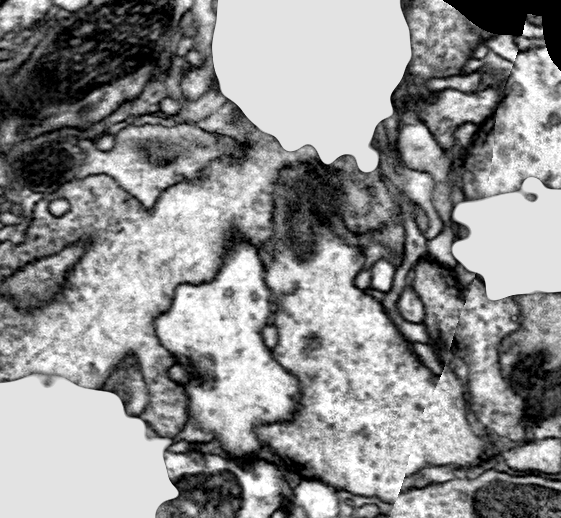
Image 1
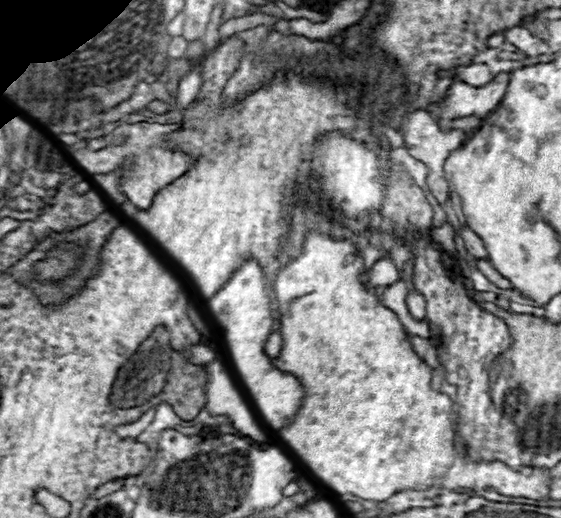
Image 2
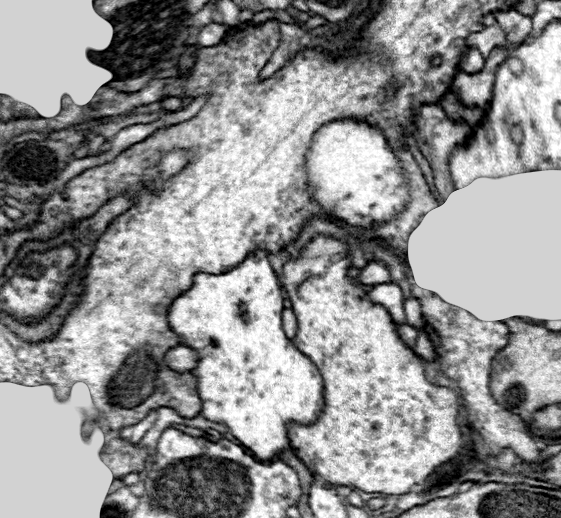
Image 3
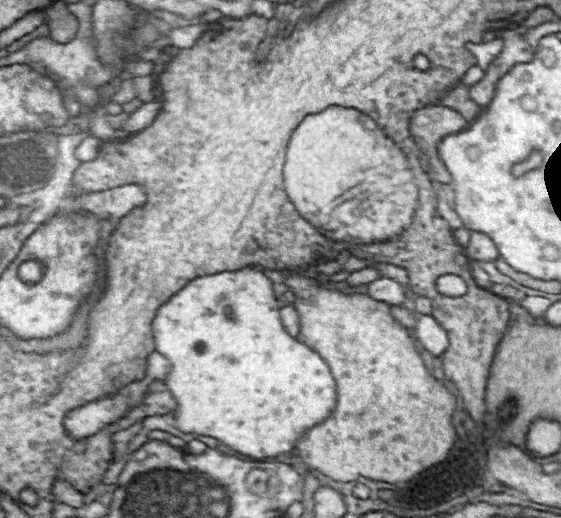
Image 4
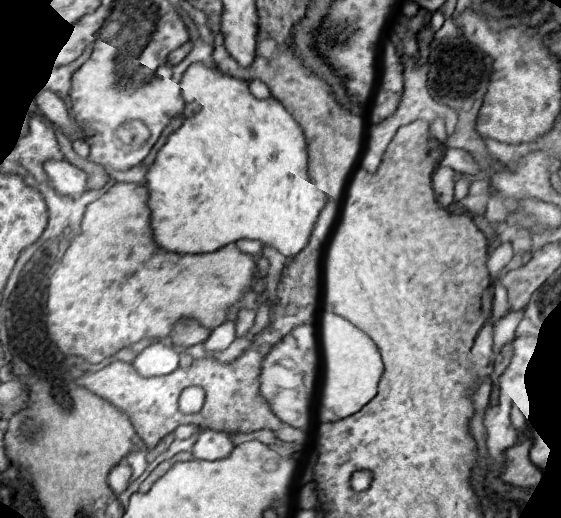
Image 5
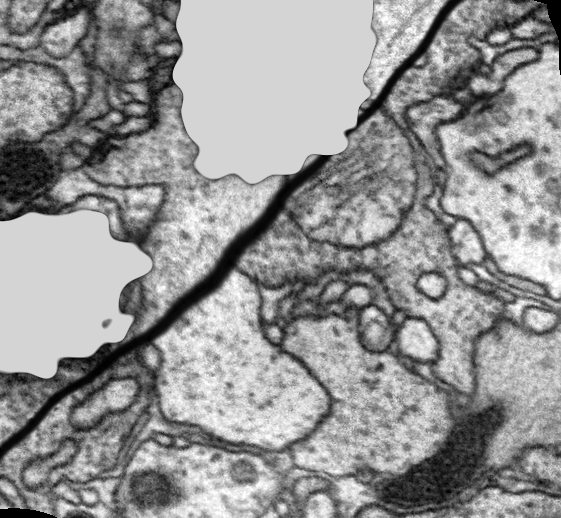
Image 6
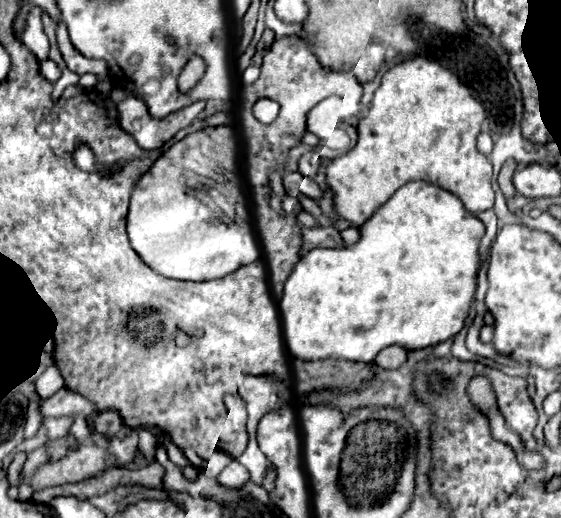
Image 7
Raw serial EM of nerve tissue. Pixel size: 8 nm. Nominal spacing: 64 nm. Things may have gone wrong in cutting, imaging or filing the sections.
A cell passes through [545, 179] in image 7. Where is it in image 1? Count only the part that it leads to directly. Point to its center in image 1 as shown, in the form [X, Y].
[321, 501]

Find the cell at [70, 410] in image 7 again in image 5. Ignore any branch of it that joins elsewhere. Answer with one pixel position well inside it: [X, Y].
[521, 283]

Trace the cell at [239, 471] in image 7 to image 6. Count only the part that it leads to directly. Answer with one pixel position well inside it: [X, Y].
[70, 161]

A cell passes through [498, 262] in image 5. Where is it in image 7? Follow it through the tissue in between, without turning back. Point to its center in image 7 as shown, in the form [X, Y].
[79, 430]

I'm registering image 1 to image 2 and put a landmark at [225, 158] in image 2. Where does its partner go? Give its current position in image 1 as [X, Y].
[228, 162]

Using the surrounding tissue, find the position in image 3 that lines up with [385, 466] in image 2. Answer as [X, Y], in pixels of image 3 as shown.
[404, 461]

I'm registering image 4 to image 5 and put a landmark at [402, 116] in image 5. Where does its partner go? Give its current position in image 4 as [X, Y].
[82, 191]

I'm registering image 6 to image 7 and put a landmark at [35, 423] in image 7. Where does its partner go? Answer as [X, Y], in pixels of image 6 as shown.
[174, 6]

